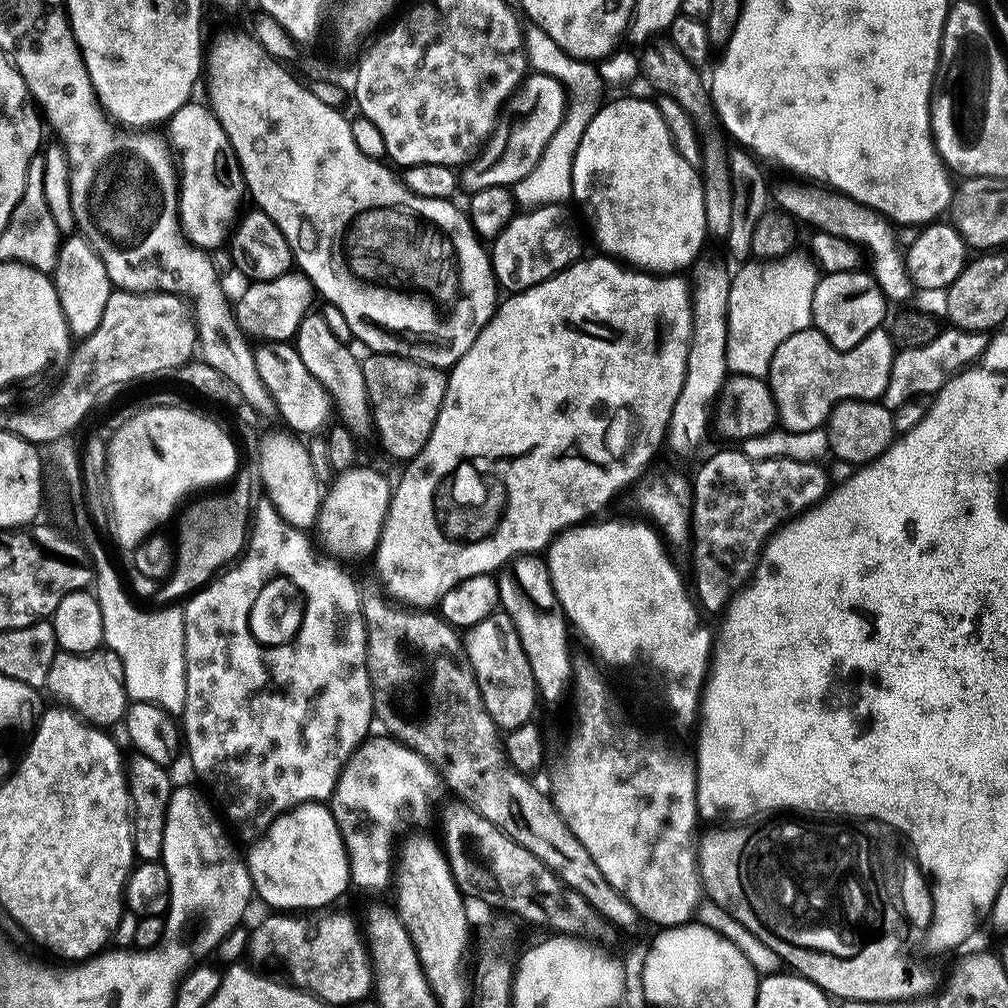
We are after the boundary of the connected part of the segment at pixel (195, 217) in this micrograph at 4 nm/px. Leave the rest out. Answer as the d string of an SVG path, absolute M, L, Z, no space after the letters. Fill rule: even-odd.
M196 103L182 105L167 121L166 129L172 135L170 142L178 153L178 168L182 173L179 181L183 229L193 244L213 250L223 240L225 243L229 239L241 215L240 203L244 198L246 200L246 185L236 151L226 130L220 125L220 119L212 113L207 103Z

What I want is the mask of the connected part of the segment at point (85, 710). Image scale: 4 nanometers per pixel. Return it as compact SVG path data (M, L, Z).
M57 651L50 666L47 691L52 691L63 707L75 712L81 720L93 726L119 725L130 703L130 697L124 691L124 681L115 671L112 673L102 661L92 659L96 658L79 652Z

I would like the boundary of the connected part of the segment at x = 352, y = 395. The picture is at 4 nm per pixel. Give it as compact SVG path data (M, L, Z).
M309 314L298 326L294 337L294 347L306 370L314 374L314 378L328 392L331 407L340 415L339 423L345 426L352 436L360 438L363 432L372 432L374 423L372 410L368 406L368 391L366 390L366 378L362 378L362 363L354 353L348 349L345 341L334 338L330 334L330 326L319 314Z

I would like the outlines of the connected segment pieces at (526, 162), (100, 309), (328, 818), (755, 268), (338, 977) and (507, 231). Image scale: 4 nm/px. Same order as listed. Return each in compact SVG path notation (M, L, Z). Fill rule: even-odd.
M537 71L525 75L520 81L520 87L512 93L506 104L507 111L509 108L516 117L513 118L512 125L508 128L504 149L497 156L490 157L488 164L483 164L480 160L474 161L475 159L465 163L462 168L464 173L461 171L458 176L459 183L463 187L465 184L469 193L474 193L487 188L511 186L517 184L522 178L526 178L526 174L534 170L538 158L542 158L542 150L546 142L554 138L554 130L558 130L562 122L565 107L566 93L557 80Z
M73 234L59 245L56 258L54 283L62 314L68 323L69 333L73 337L83 338L94 334L102 322L106 302L114 291L112 280L106 274L106 266L88 241L79 234Z
M327 803L297 804L275 816L260 838L248 856L246 852L246 863L255 895L272 907L269 909L324 908L350 888L348 851Z
M787 254L772 260L761 259L748 262L732 278L730 306L728 307L728 366L733 373L742 376L767 377L768 367L778 346L784 339L798 331L806 330L812 324L812 303L818 279L818 268L807 255Z
M268 914L261 922L260 928L252 928L248 933L247 959L252 959L261 973L271 974L273 977L283 977L291 982L301 992L308 992L311 996L317 996L325 1005L332 1004L356 1004L364 1000L374 988L374 973L372 962L368 955L368 946L364 942L361 929L348 916L330 916L322 921L311 932L300 920L295 920L292 914Z
M547 204L521 211L491 241L492 272L505 293L524 292L538 286L581 259L580 232L575 218L566 209L564 204Z

